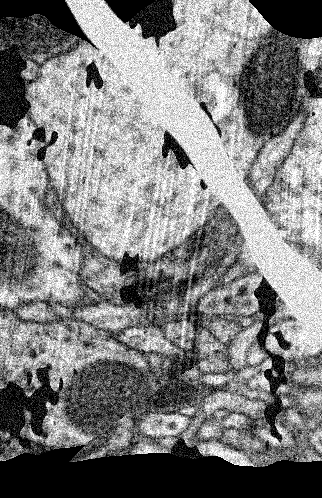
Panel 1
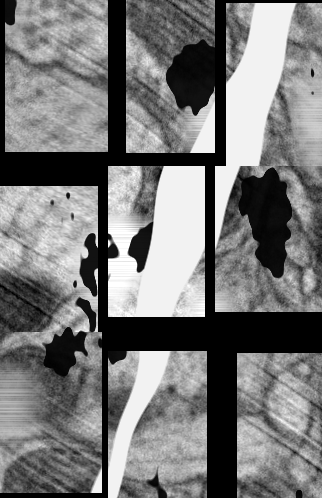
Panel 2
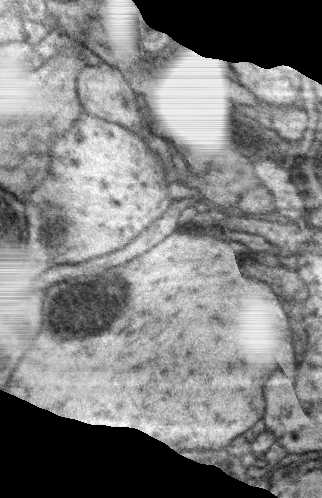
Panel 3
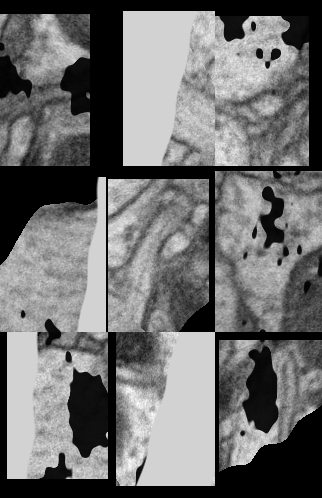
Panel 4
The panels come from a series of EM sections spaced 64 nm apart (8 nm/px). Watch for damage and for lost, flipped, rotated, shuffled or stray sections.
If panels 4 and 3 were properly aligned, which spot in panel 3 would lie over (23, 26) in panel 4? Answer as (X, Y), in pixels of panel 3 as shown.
(300, 301)

